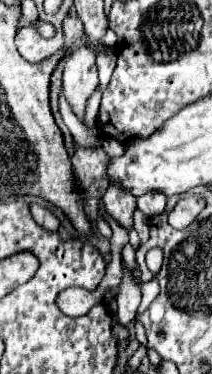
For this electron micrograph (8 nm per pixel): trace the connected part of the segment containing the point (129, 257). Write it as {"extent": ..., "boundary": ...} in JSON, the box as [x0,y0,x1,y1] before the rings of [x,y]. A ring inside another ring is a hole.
{"extent":[121,243,140,286],"boundary":[[[127,243],[121,251],[121,257],[126,264],[128,272],[132,274],[132,280],[134,280],[134,282],[140,286],[140,278],[136,278],[136,276],[134,276],[134,268],[136,268],[135,252],[136,251],[134,248],[132,248],[129,243]]]}

